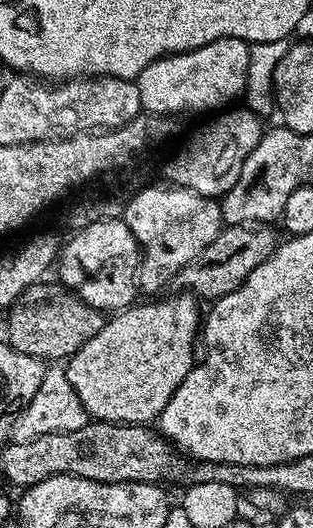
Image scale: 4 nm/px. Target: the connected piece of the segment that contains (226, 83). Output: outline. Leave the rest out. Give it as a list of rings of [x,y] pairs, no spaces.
[[[221,39],[212,41],[195,51],[185,51],[179,55],[165,55],[163,59],[152,61],[152,65],[148,65],[148,69],[144,69],[144,73],[140,73],[136,80],[140,89],[143,112],[154,117],[171,117],[170,115],[186,115],[189,111],[214,113],[219,109],[229,108],[237,100],[234,98],[237,95],[239,98],[245,92],[249,52],[250,44],[243,39]]]

